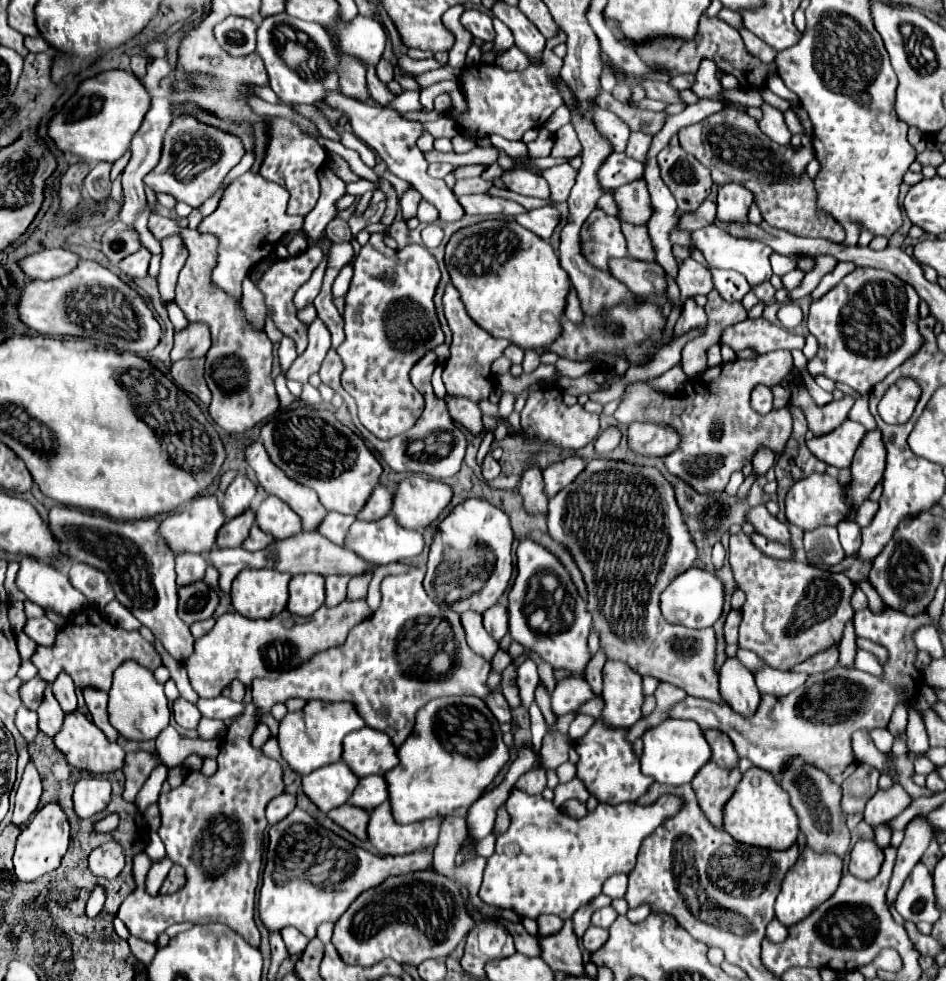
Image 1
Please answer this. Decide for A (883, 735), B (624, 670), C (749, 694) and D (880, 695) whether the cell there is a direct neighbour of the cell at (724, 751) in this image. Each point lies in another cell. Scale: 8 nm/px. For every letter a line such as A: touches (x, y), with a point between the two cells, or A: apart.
A: apart
B: apart
C: apart
D: touches (728, 738)

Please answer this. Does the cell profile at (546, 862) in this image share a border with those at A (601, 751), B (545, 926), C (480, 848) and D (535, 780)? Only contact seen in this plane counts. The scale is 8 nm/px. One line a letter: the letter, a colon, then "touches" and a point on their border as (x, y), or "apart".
A: touches (617, 804)
B: touches (551, 914)
C: touches (495, 847)
D: touches (526, 793)

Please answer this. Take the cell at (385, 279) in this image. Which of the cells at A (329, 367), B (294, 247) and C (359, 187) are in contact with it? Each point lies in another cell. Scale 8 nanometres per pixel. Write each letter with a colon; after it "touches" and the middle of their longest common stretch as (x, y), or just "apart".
A: touches (340, 378)
B: apart
C: apart

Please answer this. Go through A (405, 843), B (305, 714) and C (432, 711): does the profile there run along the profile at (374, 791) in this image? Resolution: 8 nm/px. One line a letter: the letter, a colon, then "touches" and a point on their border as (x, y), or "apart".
A: touches (379, 804)
B: apart
C: touches (387, 787)

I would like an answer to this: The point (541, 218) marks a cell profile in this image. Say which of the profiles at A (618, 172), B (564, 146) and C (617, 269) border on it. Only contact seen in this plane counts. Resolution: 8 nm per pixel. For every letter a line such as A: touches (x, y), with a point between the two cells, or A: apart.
A: apart
B: apart
C: apart

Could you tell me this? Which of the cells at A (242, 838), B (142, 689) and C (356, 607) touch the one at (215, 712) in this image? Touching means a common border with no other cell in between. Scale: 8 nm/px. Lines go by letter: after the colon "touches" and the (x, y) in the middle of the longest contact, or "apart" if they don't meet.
A: touches (238, 715)
B: apart
C: touches (210, 698)

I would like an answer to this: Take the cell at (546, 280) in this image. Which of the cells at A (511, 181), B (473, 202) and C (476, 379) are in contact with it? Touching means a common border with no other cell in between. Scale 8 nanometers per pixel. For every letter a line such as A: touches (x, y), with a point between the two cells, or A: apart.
A: apart
B: touches (501, 216)
C: touches (475, 320)

